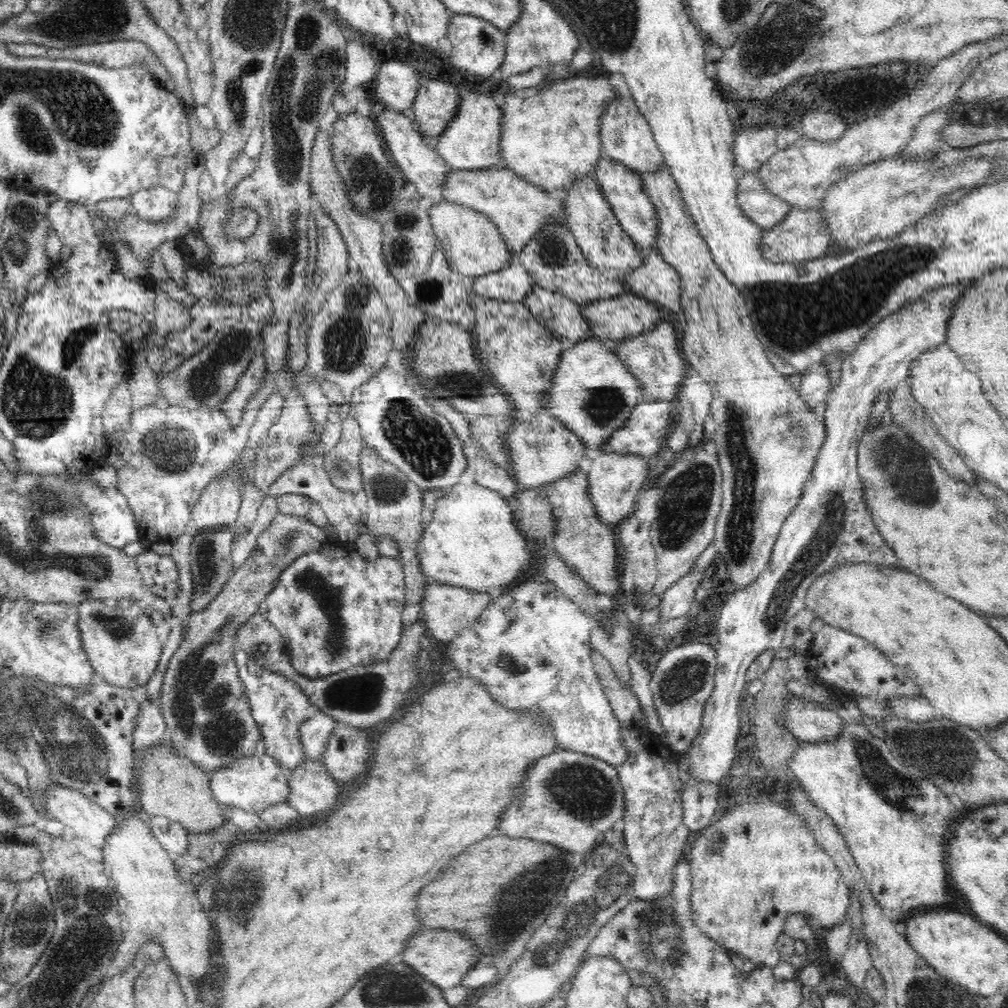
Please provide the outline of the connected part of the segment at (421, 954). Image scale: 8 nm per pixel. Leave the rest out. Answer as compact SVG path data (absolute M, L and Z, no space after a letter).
M448 929L420 930L416 936L412 936L412 940L408 940L408 948L404 948L402 952L402 962L406 962L423 978L442 990L461 986L468 970L480 960L482 951L470 941L468 934Z

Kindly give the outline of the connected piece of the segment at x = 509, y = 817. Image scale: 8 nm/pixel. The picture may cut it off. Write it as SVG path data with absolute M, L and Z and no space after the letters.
M566 749L556 750L538 759L527 771L528 778L524 780L522 788L524 792L516 798L516 802L512 802L508 812L504 812L500 832L516 838L532 838L537 842L552 844L583 857L602 841L605 832L612 831L614 824L624 818L626 805L619 770L604 760Z

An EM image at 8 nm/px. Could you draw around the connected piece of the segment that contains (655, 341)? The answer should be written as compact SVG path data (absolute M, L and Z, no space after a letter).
M673 319L669 322L660 322L660 324L656 324L652 329L640 332L638 336L622 340L620 345L612 350L621 359L621 362L632 372L632 375L640 381L643 400L670 402L674 401L674 398L678 396L678 388L683 386L682 382L684 382L684 376L686 376L689 366L685 361L682 350L680 350L679 353L676 352L676 348L680 348L680 342L678 342L678 346L675 346L675 340L678 340L678 333L680 332L679 329L680 328L674 328Z

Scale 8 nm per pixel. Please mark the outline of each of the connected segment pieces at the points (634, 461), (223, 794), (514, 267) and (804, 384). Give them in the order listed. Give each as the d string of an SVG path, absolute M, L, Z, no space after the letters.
M604 451L591 460L590 470L588 470L588 487L590 487L590 498L600 521L613 526L620 520L624 521L628 516L632 516L637 508L640 492L644 490L644 484L650 479L648 460L649 457L632 453Z
M263 751L254 756L244 756L217 772L204 772L210 778L212 793L220 804L240 808L246 812L262 812L274 804L286 803L286 798L290 796L288 773L276 763L276 759Z
M511 254L508 268L474 278L473 290L476 294L508 303L522 303L528 297L533 288L533 277L528 274L518 254Z
M824 366L813 367L802 373L801 384L798 387L800 397L808 403L808 407L814 409L820 415L827 407L826 398L828 392L832 390L830 385L830 375Z

